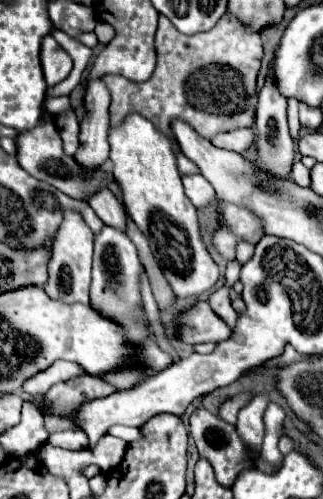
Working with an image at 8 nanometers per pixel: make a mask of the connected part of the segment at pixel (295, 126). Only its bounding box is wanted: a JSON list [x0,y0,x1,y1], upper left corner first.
[287,98,301,140]

